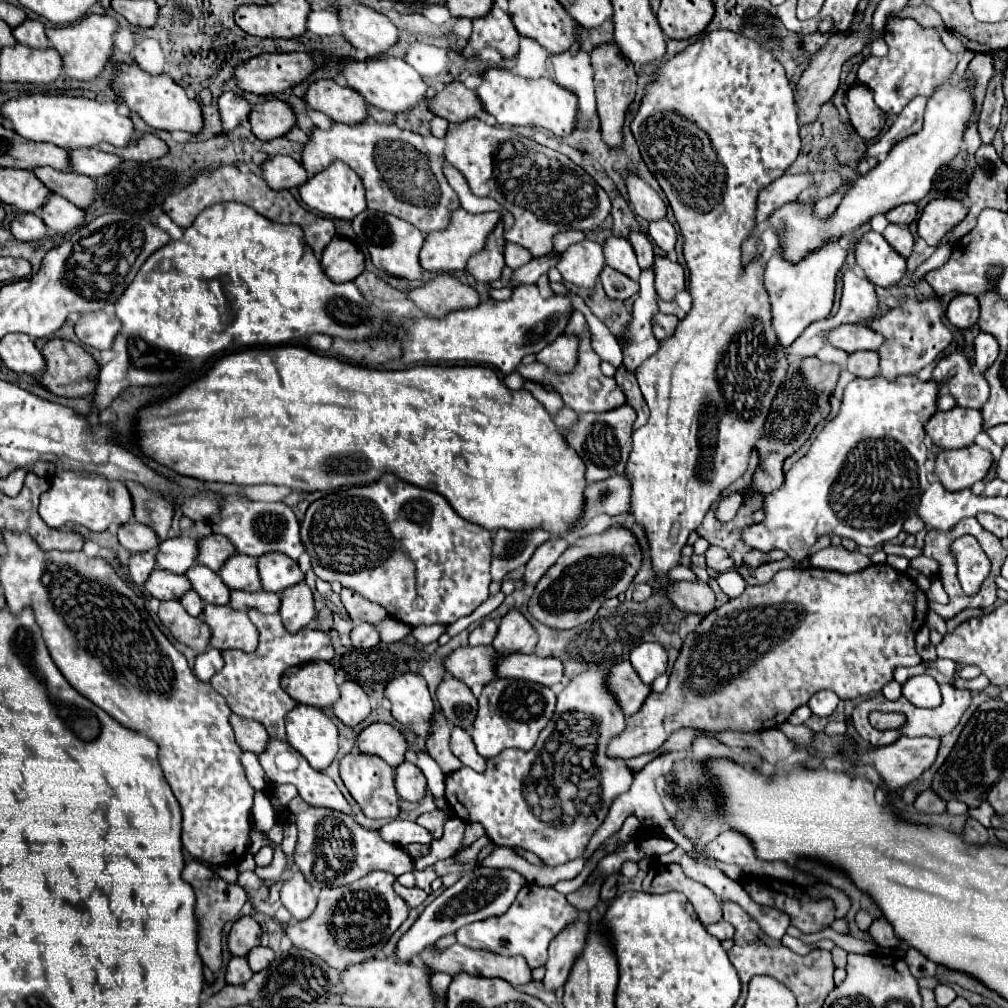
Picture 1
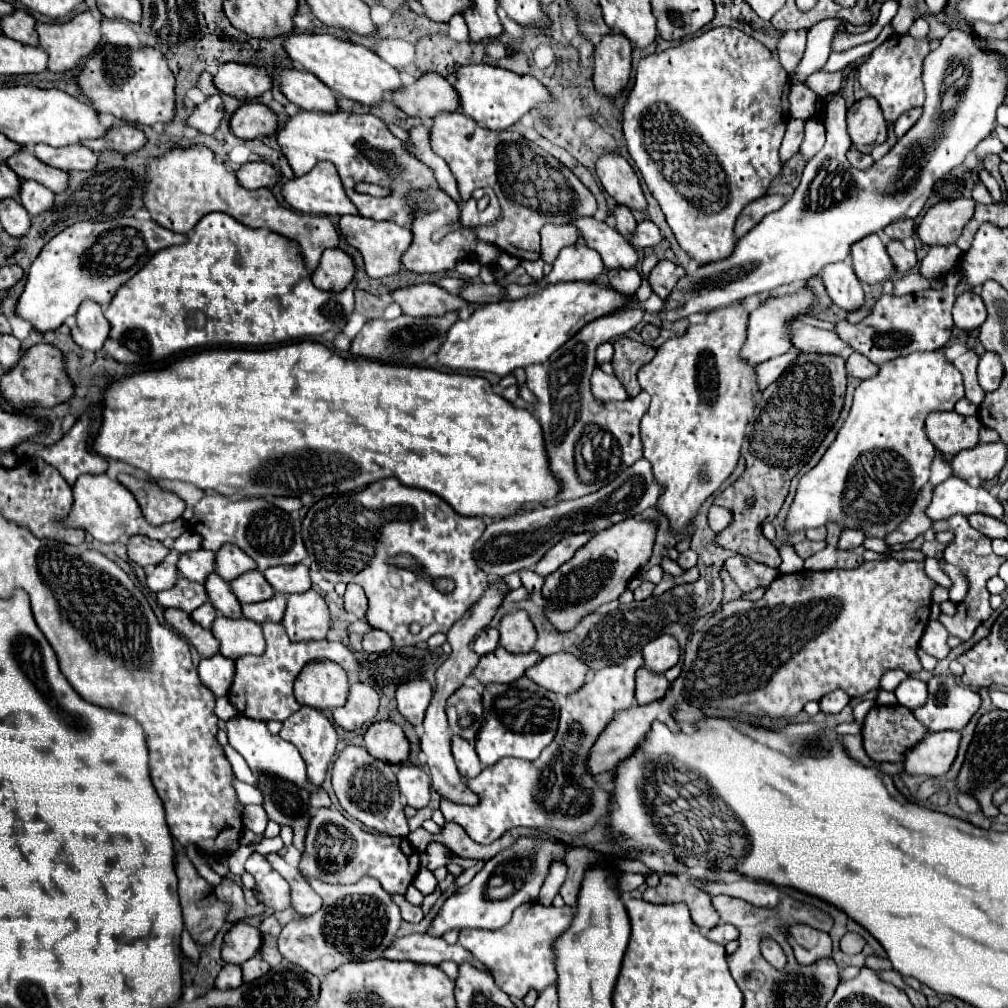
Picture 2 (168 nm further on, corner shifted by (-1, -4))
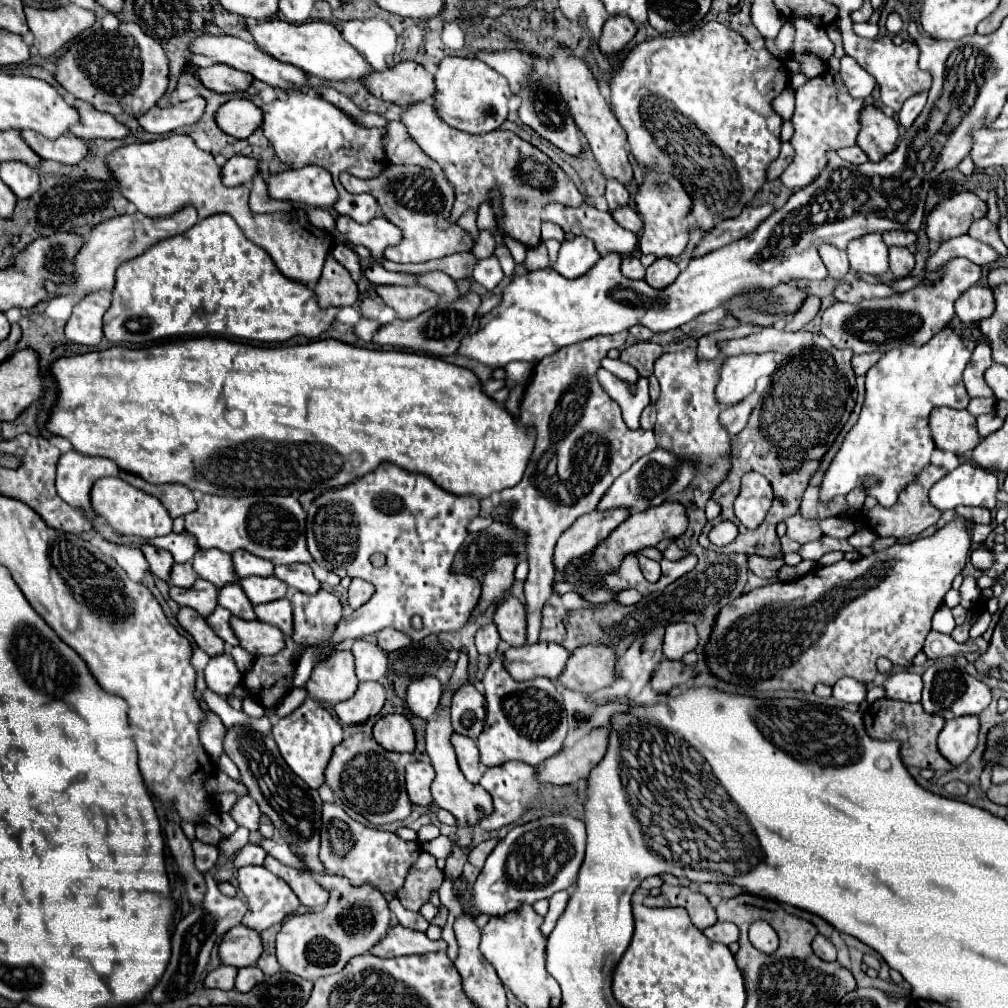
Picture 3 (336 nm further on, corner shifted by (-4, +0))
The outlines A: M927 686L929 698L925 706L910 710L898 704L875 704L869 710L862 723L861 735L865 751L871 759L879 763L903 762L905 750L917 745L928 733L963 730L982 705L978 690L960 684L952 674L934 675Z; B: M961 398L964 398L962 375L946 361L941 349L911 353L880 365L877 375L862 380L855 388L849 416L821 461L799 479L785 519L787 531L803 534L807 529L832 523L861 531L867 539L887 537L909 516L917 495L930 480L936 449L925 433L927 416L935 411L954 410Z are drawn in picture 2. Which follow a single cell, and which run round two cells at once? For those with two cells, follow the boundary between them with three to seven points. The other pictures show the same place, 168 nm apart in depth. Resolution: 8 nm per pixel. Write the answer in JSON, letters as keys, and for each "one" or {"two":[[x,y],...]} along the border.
{"A":{"two":[[912,710],[912,714],[928,732]]},"B":"one"}

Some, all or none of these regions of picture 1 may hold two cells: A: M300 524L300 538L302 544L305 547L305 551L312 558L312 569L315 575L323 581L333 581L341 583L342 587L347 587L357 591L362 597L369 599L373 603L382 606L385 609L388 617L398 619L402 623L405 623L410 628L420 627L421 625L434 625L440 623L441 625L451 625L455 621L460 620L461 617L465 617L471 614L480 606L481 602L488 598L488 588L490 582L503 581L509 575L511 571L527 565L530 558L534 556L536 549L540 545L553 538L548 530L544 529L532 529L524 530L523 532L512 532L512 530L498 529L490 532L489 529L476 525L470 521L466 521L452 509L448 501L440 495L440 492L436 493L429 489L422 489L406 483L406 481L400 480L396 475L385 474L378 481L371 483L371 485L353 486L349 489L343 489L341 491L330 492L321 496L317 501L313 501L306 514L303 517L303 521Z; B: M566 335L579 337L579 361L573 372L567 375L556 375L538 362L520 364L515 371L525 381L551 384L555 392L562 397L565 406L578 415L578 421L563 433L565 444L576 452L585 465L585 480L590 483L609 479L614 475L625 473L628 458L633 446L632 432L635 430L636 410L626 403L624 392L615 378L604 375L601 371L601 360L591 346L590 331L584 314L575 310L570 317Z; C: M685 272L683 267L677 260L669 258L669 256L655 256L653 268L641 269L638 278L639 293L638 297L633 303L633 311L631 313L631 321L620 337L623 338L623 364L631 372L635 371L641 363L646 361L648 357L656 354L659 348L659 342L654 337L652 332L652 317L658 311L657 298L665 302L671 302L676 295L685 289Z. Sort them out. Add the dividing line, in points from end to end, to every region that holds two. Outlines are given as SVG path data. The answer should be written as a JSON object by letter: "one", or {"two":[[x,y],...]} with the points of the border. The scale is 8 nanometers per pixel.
{"A":{"two":[[492,532],[490,534],[489,565],[490,577],[492,579]]},"B":{"two":[[625,403],[601,412],[589,411],[577,414]]},"C":{"two":[[653,268],[654,290],[658,296]]}}

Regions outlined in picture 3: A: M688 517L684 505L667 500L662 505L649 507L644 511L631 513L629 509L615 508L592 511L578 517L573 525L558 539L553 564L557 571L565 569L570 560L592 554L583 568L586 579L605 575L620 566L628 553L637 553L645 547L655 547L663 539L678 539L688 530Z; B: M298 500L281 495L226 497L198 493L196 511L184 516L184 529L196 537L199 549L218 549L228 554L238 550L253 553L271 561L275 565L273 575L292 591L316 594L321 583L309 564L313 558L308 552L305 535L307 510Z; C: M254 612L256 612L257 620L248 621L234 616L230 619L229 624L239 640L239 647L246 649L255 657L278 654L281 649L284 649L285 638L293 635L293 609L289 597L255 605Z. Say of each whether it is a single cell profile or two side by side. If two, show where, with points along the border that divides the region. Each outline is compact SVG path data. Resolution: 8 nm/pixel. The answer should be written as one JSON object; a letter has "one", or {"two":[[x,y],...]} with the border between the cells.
{"A":{"two":[[631,513],[592,550],[592,553]]},"B":{"two":[[308,564],[306,562],[294,562],[275,566]]},"C":{"two":[[257,620],[273,624],[285,637]]}}

